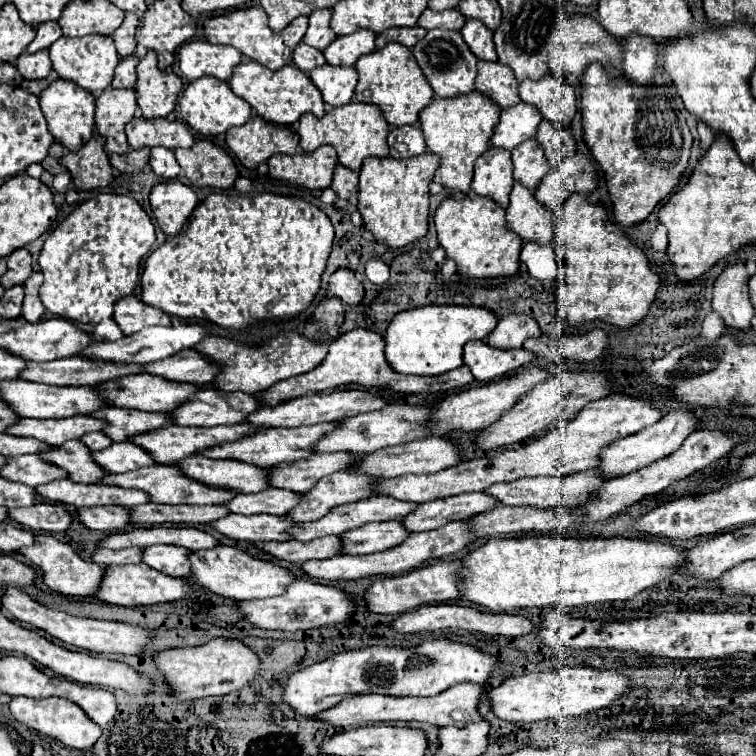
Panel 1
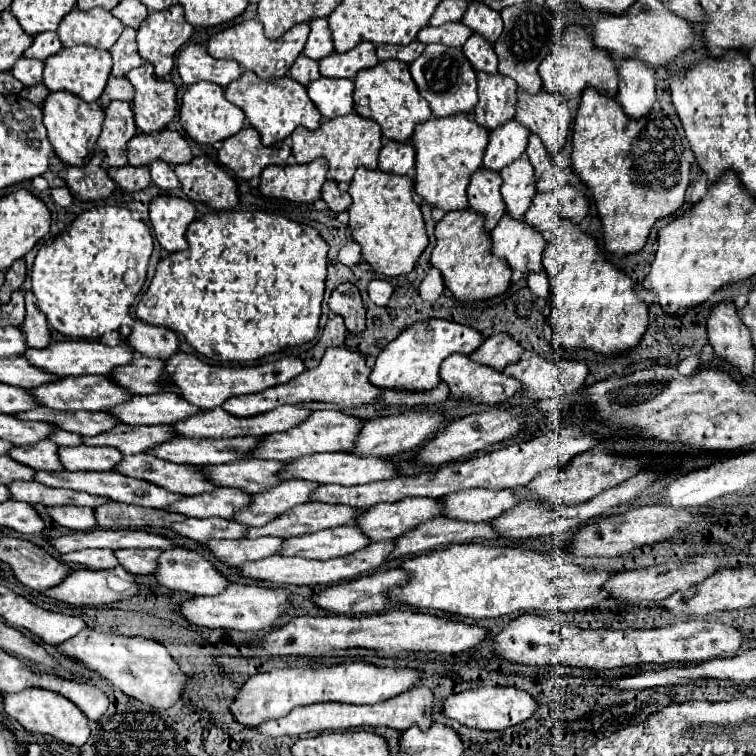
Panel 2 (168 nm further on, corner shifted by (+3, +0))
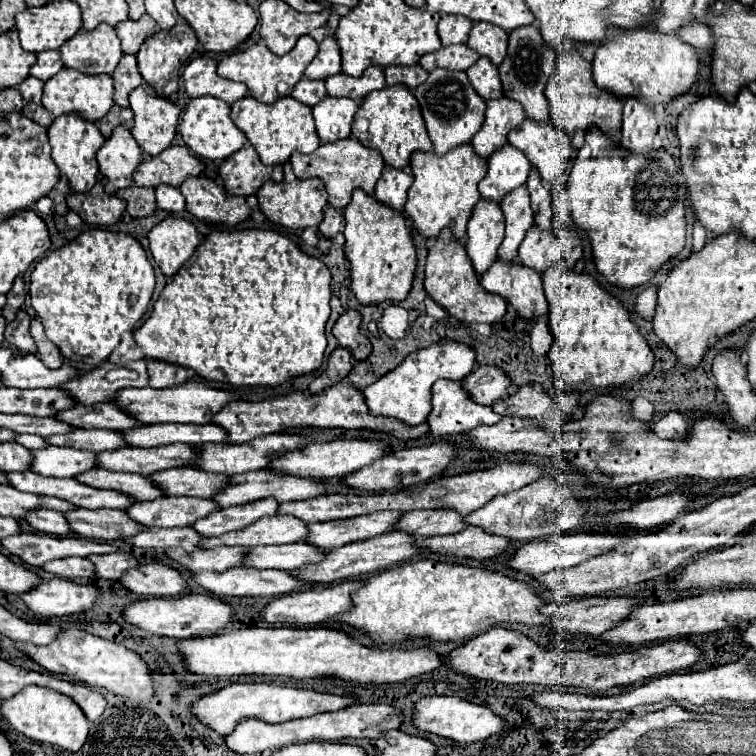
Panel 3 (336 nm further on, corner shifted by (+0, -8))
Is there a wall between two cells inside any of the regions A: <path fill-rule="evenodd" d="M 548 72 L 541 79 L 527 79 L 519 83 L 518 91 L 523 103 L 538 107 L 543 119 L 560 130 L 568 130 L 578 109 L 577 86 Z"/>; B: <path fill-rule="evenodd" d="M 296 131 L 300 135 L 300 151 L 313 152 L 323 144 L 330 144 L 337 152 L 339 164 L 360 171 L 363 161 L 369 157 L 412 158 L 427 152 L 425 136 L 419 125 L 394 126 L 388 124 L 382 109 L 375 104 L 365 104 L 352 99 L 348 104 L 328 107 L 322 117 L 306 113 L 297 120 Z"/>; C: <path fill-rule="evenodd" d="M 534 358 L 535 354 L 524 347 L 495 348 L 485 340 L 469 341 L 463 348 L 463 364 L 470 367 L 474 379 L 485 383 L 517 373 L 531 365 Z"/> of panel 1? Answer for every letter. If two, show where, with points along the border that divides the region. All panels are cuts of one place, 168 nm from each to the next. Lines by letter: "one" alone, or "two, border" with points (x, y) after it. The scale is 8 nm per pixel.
A: one
B: two, border (391, 127), (386, 136), (389, 154)
C: one

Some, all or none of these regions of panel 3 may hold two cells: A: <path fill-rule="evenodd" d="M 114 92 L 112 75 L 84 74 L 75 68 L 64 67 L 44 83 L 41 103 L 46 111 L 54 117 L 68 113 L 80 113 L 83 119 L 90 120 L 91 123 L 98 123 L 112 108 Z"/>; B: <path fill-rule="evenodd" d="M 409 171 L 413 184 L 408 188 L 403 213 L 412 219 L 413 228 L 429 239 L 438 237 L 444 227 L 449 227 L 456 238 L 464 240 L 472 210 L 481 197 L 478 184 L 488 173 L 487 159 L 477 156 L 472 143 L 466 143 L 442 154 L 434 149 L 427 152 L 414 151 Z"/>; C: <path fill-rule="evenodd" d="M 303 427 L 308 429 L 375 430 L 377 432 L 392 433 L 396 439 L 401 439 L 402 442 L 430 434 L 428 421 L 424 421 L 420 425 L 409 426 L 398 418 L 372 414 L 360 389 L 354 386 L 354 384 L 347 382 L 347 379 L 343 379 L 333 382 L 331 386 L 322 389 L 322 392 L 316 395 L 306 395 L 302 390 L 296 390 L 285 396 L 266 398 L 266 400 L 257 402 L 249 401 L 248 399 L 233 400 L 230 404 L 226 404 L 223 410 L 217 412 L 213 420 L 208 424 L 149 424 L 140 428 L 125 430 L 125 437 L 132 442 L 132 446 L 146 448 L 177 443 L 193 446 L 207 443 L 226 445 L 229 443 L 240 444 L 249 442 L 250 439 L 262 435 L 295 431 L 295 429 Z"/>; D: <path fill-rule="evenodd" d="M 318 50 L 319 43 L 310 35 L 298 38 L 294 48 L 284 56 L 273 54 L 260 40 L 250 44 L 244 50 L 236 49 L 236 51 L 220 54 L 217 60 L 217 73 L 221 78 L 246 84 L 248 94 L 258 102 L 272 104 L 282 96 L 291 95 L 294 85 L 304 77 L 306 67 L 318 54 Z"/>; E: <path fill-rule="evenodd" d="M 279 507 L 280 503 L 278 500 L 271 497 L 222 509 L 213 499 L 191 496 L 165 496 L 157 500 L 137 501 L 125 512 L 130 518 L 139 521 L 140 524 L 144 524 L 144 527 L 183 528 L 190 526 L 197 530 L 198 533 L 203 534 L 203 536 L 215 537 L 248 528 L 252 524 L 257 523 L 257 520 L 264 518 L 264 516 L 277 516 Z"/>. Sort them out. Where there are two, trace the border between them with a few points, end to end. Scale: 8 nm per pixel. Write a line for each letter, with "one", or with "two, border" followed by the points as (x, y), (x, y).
A: one
B: one
C: two, border (210, 421), (218, 423), (225, 430), (229, 442)
D: one
E: two, border (223, 509), (210, 512), (190, 526)

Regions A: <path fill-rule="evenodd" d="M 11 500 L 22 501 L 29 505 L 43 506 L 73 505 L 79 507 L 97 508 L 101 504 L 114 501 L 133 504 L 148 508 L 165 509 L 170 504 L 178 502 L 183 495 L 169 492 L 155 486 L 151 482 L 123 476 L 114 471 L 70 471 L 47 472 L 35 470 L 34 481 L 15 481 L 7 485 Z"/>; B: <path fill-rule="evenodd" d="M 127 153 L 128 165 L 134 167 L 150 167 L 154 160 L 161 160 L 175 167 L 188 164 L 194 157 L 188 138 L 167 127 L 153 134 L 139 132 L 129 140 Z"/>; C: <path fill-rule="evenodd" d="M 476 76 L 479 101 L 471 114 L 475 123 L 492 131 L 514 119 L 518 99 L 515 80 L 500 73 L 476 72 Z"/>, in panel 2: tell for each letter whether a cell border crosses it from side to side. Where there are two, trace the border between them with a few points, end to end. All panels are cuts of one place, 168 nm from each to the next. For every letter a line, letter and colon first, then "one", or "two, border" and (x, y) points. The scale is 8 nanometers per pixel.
A: two, border (34, 481), (50, 487), (63, 487), (84, 491), (91, 495), (106, 496), (110, 500)
B: one
C: one

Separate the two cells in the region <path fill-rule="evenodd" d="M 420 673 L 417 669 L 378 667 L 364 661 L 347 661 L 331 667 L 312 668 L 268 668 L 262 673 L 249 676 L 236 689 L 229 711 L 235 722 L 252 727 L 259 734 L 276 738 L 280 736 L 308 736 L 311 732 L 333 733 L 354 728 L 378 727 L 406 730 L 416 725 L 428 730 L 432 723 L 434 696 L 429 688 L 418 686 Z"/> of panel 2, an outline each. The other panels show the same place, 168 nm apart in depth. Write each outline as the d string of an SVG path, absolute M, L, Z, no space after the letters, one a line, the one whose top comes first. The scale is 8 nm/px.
M347 661L331 667L312 668L268 668L262 673L249 676L236 689L229 711L235 722L254 728L267 719L287 716L299 706L322 702L342 702L344 704L377 704L399 696L411 688L416 688L420 680L417 669L378 667L364 661Z
M416 686L407 692L399 694L389 700L377 704L344 704L342 702L322 702L308 706L299 706L291 710L287 716L277 719L267 719L254 726L254 731L259 734L276 738L280 736L308 736L311 732L333 733L336 731L350 731L354 728L378 727L395 728L395 730L406 730L416 725L421 729L428 730L432 723L432 707L434 696L429 688Z

